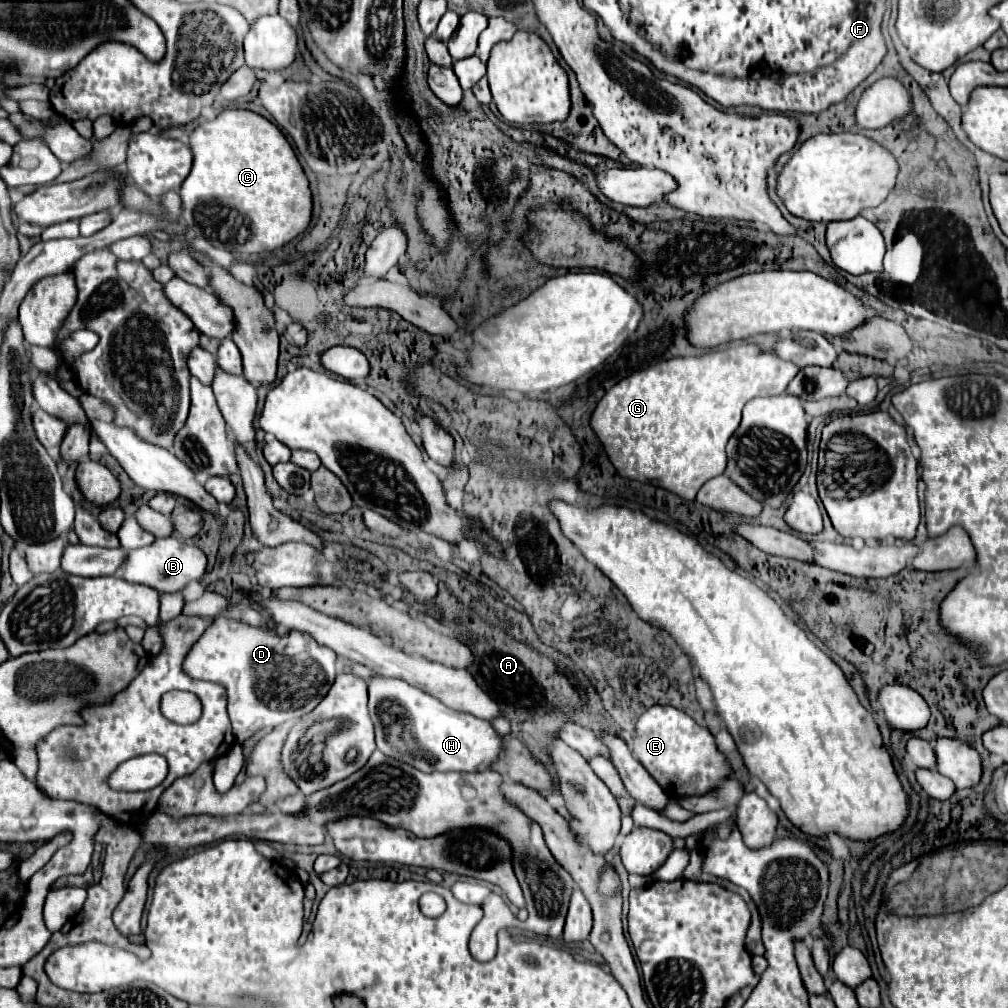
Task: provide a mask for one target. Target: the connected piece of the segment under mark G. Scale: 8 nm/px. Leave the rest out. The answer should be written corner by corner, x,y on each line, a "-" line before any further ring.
733,344
709,350
701,356
677,356
617,382
597,404
591,416
591,428
603,442
605,452
621,476
667,488
687,500
695,500
699,488
705,484
697,496
697,502
721,512
757,516
761,512
761,504
739,488
727,474
723,474
727,466
725,446
741,422
745,402
757,396
775,396
785,392
787,384
799,370
801,368
797,364
781,360
775,350
765,352
757,344

